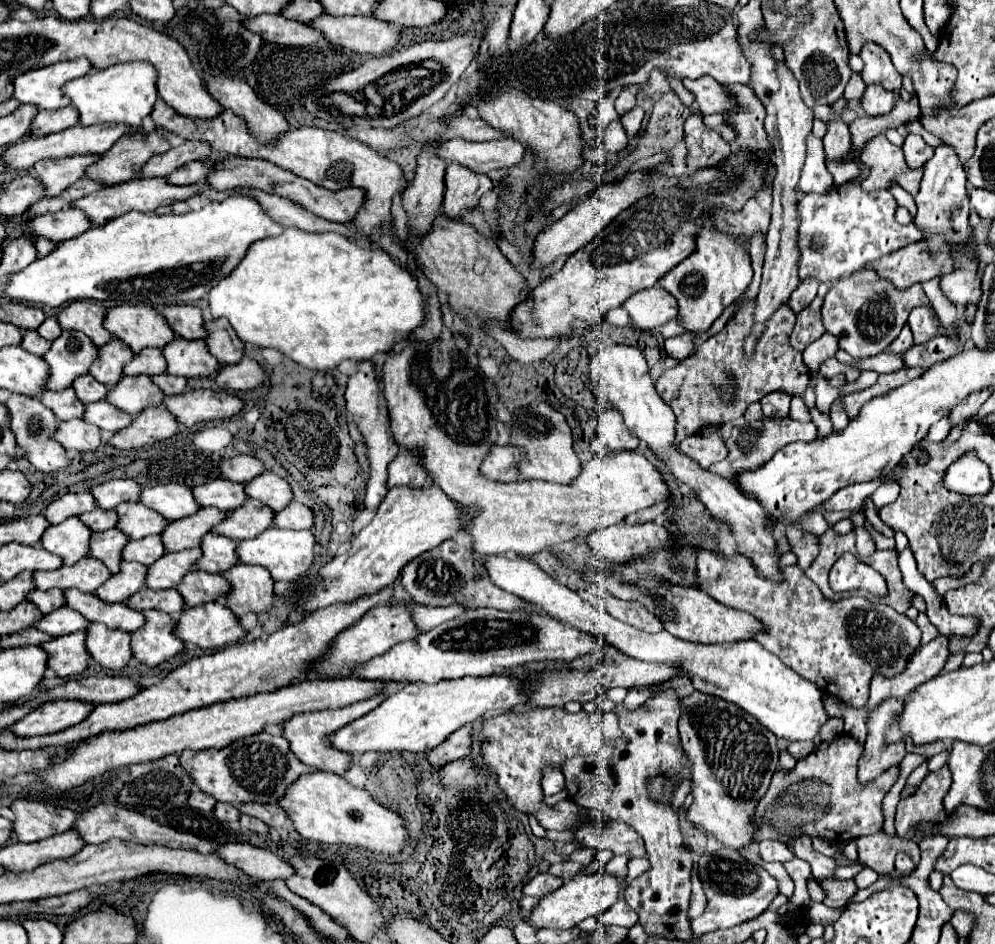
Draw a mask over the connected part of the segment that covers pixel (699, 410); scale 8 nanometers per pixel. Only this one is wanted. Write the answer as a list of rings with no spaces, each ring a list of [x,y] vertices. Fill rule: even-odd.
[[[744,300],[734,316],[726,322],[724,330],[710,336],[706,342],[696,346],[696,352],[678,362],[678,366],[666,370],[656,380],[656,392],[676,414],[676,440],[682,442],[690,432],[700,430],[702,426],[726,424],[740,418],[752,402],[758,402],[764,394],[780,390],[790,396],[804,396],[804,390],[810,380],[810,370],[802,360],[802,352],[792,348],[790,334],[796,322],[794,310],[784,302],[766,322],[764,332],[756,340],[756,348],[750,356],[744,352],[744,342],[752,332],[756,300]],[[720,392],[732,396],[730,402],[724,402]]]

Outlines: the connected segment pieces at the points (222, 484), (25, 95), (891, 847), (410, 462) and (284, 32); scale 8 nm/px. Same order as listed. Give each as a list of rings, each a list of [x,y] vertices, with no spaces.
[[[212,480],[206,484],[194,486],[192,494],[200,506],[214,506],[222,512],[230,512],[246,500],[244,486],[228,480]]]
[[[86,56],[28,70],[14,80],[14,98],[22,104],[36,104],[44,110],[64,108],[70,104],[70,98],[64,96],[62,86],[68,80],[86,76],[92,70],[94,66]]]
[[[884,832],[872,834],[872,836],[862,836],[856,840],[858,844],[858,858],[874,868],[878,874],[890,874],[894,870],[894,856],[904,850],[908,852],[914,862],[918,862],[918,844],[900,840],[900,838],[890,838]]]
[[[398,452],[398,456],[388,464],[388,490],[398,486],[408,488],[424,488],[428,486],[428,476],[418,468],[418,460],[414,456],[406,456],[406,452]]]
[[[260,14],[254,18],[242,18],[242,26],[262,36],[262,40],[282,46],[314,46],[320,40],[320,32],[288,20],[282,14]]]

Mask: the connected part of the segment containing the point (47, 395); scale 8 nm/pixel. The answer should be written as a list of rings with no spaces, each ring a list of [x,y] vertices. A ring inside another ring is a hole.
[[[66,388],[62,392],[44,392],[40,402],[54,412],[58,420],[72,420],[82,418],[84,404],[74,396],[72,388]]]

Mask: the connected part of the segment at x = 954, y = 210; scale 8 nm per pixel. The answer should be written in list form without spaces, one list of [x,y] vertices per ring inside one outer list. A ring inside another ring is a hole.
[[[948,144],[936,146],[934,156],[924,164],[922,188],[916,196],[918,214],[914,218],[914,222],[920,228],[924,228],[928,236],[946,234],[946,240],[968,240],[972,236],[972,230],[968,224],[970,202],[968,202],[964,184],[966,184],[966,170],[954,146],[948,146]]]

